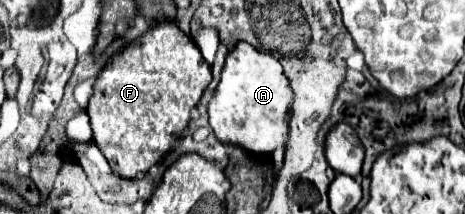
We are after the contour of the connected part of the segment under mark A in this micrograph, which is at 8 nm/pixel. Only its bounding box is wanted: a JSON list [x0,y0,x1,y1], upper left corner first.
[208,42,292,154]

